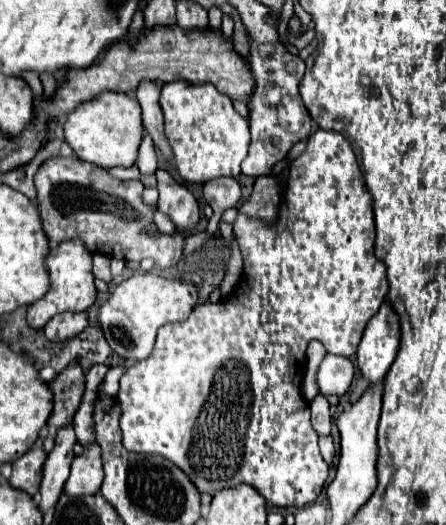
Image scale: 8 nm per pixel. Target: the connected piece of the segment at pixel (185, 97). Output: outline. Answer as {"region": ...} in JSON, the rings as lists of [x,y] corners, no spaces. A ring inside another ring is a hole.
{"region":[[[182,79],[162,85],[160,105],[164,111],[166,137],[174,151],[176,169],[190,183],[206,183],[216,177],[238,177],[240,163],[248,153],[248,121],[234,109],[232,101],[214,85],[194,85]]]}

